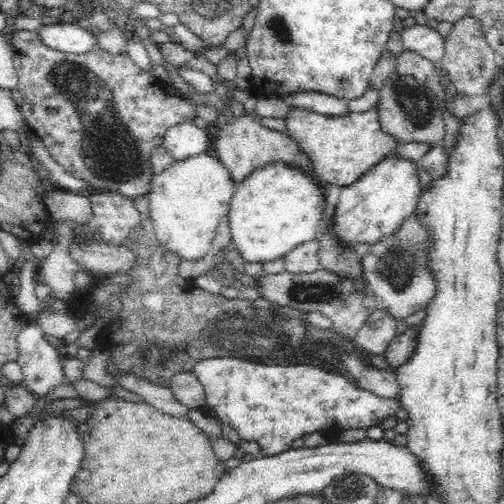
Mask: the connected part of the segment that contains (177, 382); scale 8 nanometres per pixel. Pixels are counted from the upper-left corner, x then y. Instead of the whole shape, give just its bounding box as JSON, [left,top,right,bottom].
[169,372,205,411]

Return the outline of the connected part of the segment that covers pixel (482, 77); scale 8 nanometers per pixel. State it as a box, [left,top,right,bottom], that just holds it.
[438,15,496,100]

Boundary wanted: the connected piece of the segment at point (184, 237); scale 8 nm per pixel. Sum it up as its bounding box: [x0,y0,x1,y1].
[149,151,235,260]

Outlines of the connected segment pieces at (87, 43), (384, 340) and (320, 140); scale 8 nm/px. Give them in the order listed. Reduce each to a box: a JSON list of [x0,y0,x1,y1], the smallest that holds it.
[[36,22,98,53],[355,309,397,355],[285,106,397,188]]

